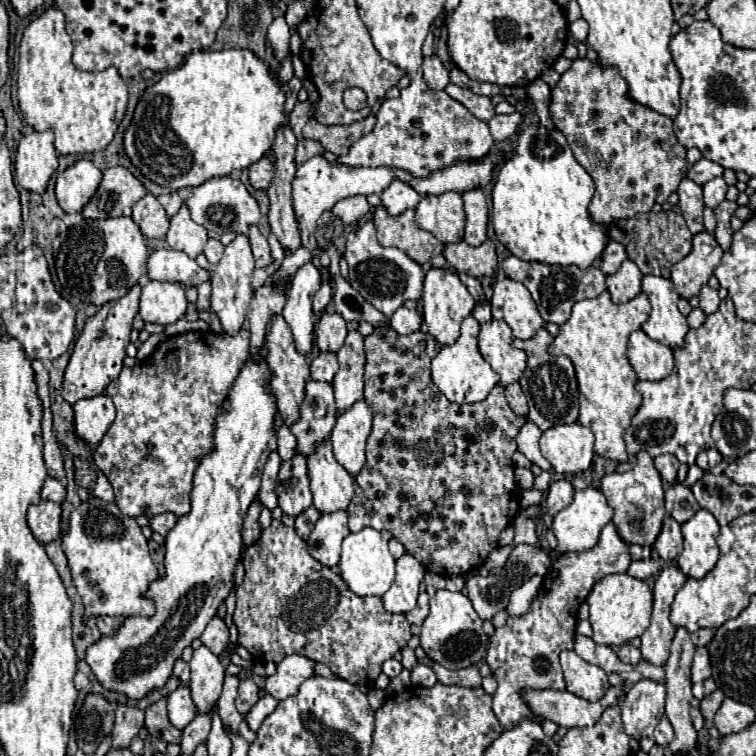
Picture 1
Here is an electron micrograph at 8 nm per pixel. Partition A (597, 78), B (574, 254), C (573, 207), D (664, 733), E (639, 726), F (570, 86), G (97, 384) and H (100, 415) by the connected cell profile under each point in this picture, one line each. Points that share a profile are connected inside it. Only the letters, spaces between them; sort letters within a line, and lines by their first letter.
A F
B C
D
E
G
H

